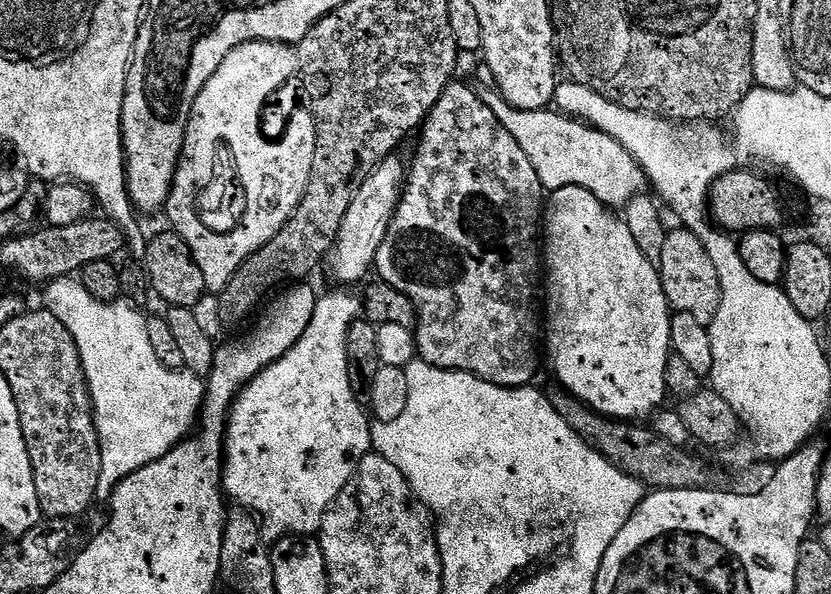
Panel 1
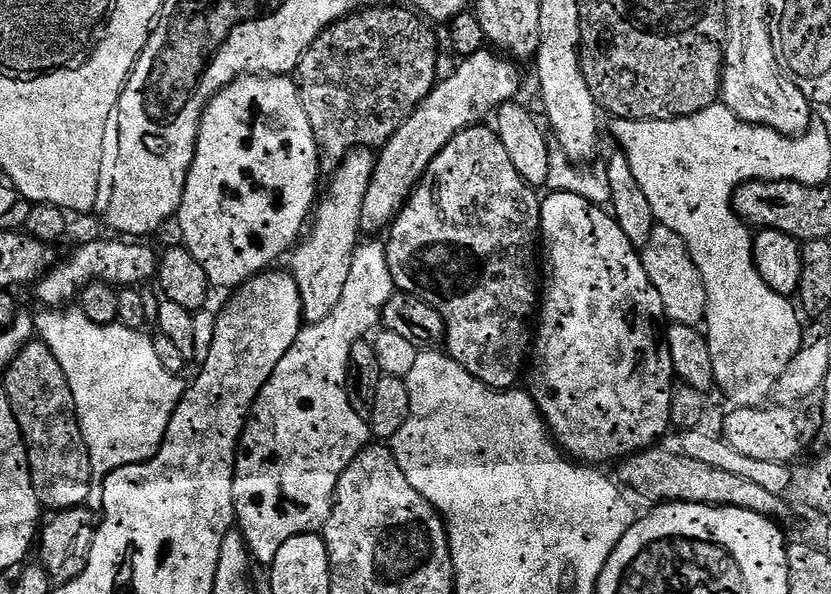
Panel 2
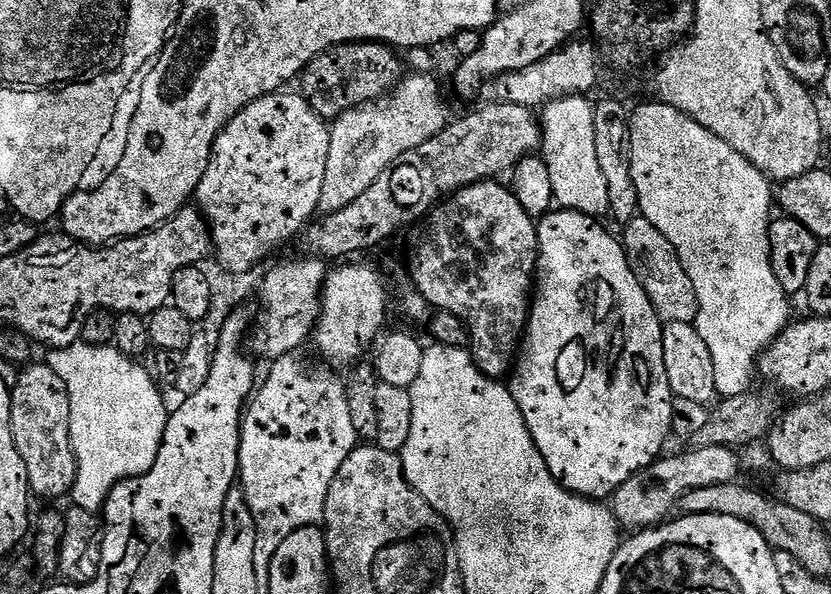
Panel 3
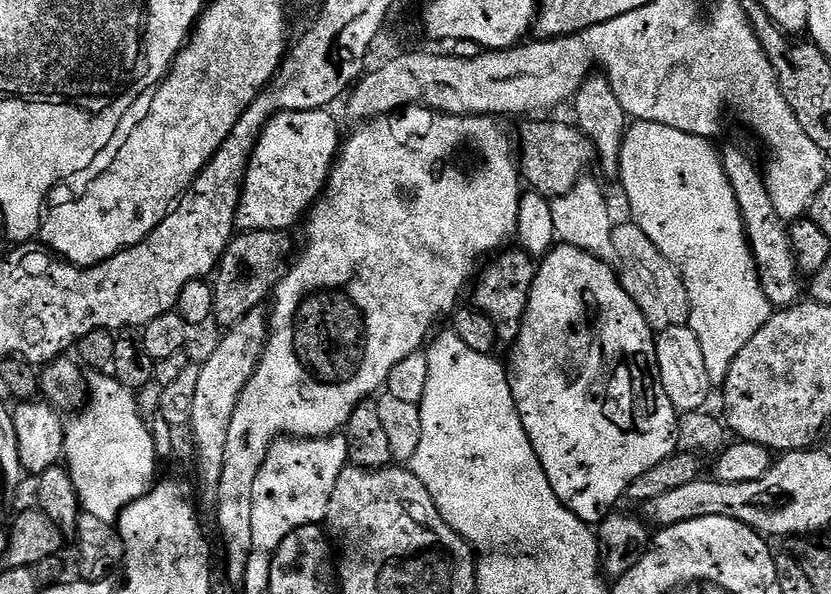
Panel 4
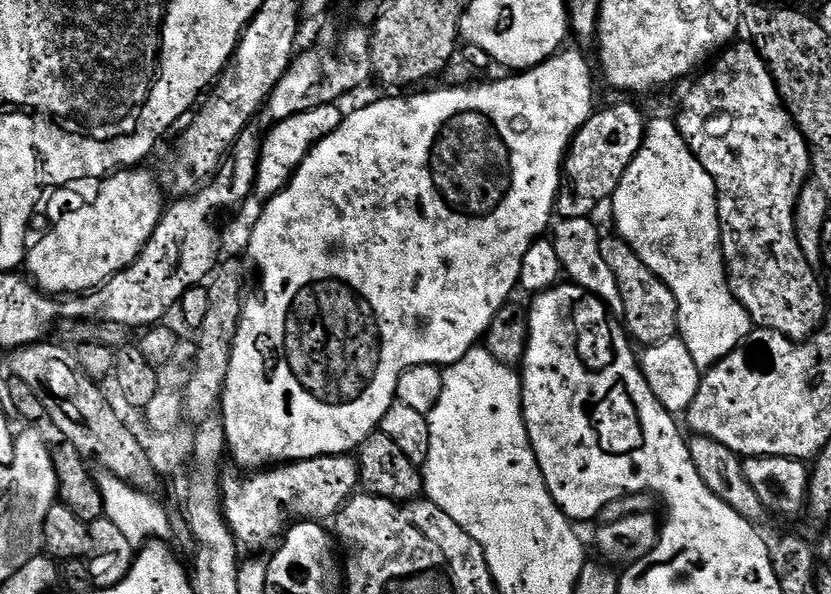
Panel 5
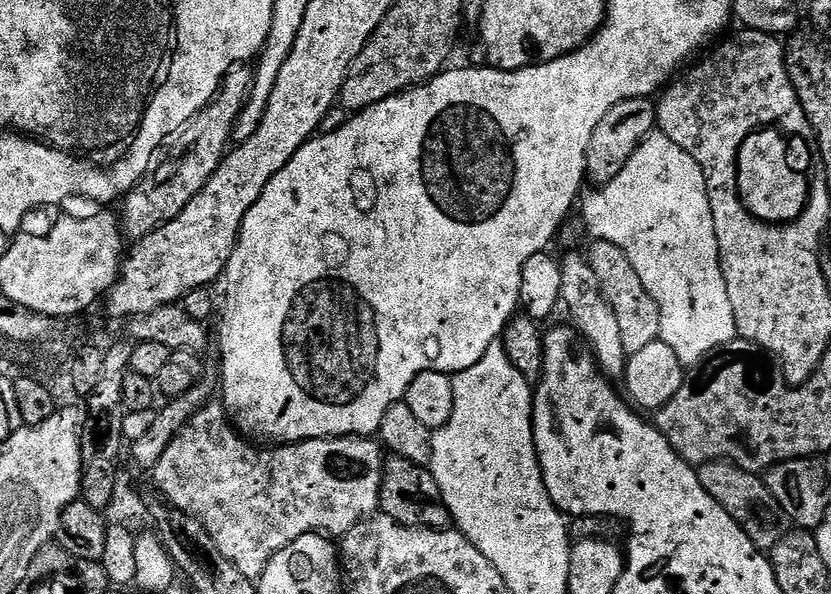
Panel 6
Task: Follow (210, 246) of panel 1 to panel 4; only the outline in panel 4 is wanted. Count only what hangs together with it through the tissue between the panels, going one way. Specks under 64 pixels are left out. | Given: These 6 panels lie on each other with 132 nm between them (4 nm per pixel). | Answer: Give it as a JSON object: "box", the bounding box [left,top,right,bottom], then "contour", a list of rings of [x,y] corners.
{"box":[236,111,342,232],"contour":[[[331,111],[279,112],[264,127],[244,187],[240,189],[240,205],[236,223],[246,232],[283,232],[292,230],[305,219],[306,213],[320,198],[328,183],[333,163],[342,147],[342,135]]]}

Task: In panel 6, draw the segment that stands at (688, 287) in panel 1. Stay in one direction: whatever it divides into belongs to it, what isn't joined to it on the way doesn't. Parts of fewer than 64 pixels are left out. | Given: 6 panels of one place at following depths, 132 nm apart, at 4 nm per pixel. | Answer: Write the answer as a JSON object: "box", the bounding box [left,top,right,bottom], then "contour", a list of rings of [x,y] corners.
{"box":[586,240,662,353],"contour":[[[597,240],[591,246],[593,248],[587,249],[586,255],[588,261],[592,263],[592,269],[598,274],[600,289],[603,290],[608,304],[619,320],[619,325],[622,326],[625,353],[637,352],[642,350],[642,346],[650,346],[650,342],[661,339],[662,309],[649,292],[646,281],[638,276],[632,263],[628,261],[628,256],[618,246],[605,240]]]}

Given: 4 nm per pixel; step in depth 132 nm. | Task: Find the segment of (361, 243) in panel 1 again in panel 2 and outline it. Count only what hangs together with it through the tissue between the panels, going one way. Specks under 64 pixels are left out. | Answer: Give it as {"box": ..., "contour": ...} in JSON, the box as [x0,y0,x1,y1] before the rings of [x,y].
{"box":[360,46,520,233],"contour":[[[485,46],[477,53],[463,57],[459,63],[461,64],[457,66],[456,72],[450,73],[445,80],[443,77],[433,88],[432,93],[412,111],[410,118],[406,118],[406,122],[402,122],[399,130],[379,149],[374,172],[362,202],[360,227],[365,233],[380,231],[383,233],[391,225],[396,218],[396,213],[404,207],[408,197],[412,195],[420,179],[424,177],[424,172],[430,166],[430,162],[442,151],[446,142],[454,134],[483,121],[485,119],[483,116],[491,117],[500,104],[515,101],[520,96],[518,95],[520,72],[516,69],[515,59],[504,54],[497,54],[491,47]]]}

